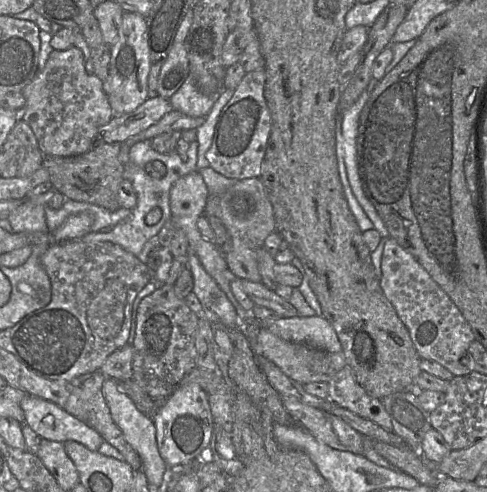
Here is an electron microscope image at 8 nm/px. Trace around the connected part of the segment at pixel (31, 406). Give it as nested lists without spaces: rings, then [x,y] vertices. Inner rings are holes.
[[[27,394],[20,406],[25,423],[41,439],[61,443],[76,441],[91,451],[97,451],[104,441],[96,430],[51,401]]]

